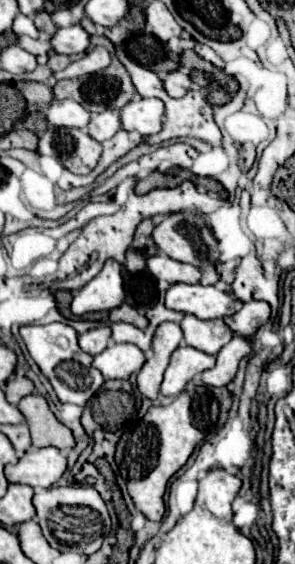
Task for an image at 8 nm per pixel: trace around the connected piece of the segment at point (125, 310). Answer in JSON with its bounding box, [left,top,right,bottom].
[110,303,148,329]

